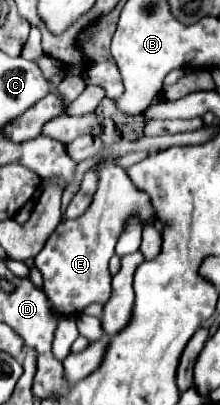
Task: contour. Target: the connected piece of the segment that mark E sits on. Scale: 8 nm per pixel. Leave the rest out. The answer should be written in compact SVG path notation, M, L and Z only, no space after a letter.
M106 162L88 210L80 218L58 224L42 252L34 258L34 264L44 278L44 292L60 314L76 316L92 302L104 304L108 300L112 282L112 276L108 276L108 262L114 256L114 246L132 216L136 216L142 226L156 226L154 206L148 194L132 184L124 168Z

